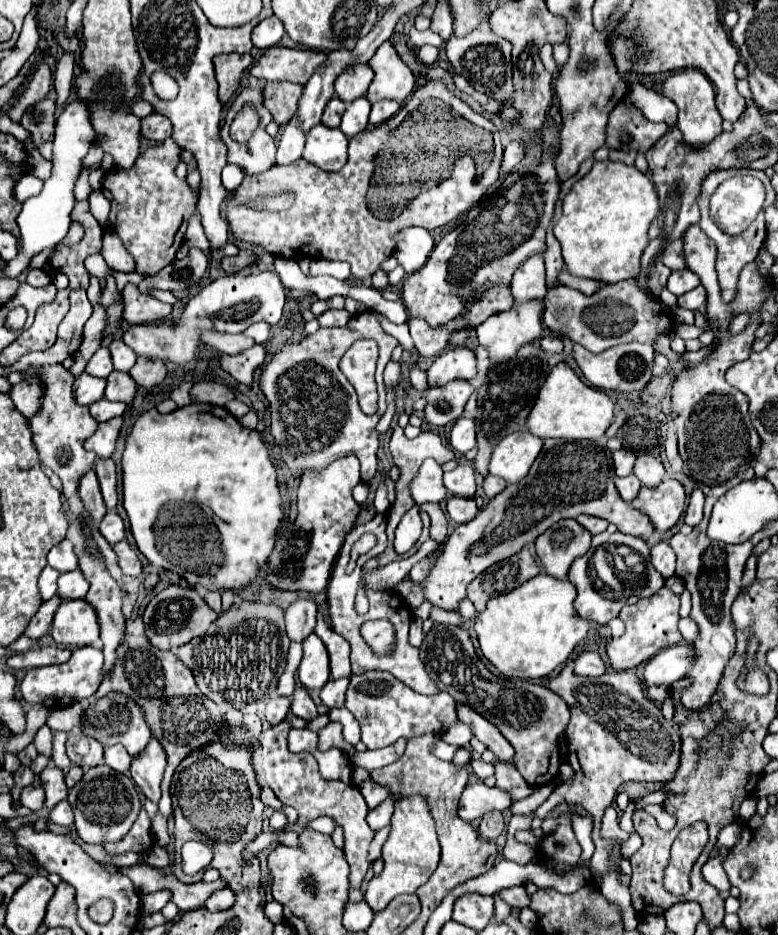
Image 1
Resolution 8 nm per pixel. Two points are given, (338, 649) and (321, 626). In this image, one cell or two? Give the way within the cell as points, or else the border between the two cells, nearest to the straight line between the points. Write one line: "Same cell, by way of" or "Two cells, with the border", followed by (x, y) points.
Same cell, by way of (327, 640)

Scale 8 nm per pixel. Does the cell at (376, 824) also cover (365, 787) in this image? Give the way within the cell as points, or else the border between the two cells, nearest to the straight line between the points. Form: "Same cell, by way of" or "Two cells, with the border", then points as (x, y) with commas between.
Two cells, with the border (369, 810), (375, 810), (378, 806), (380, 806), (380, 804), (382, 804), (382, 802), (385, 802), (389, 797)

